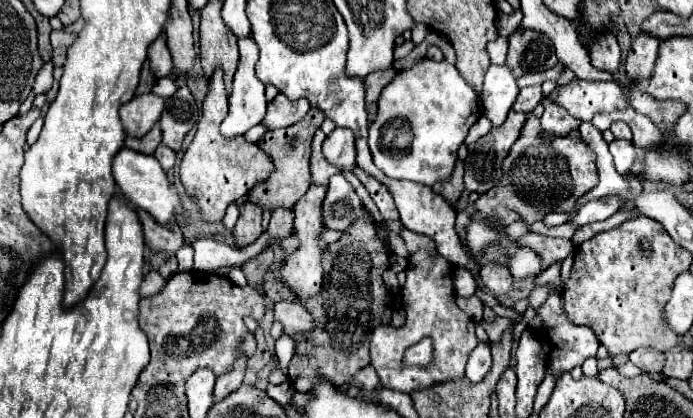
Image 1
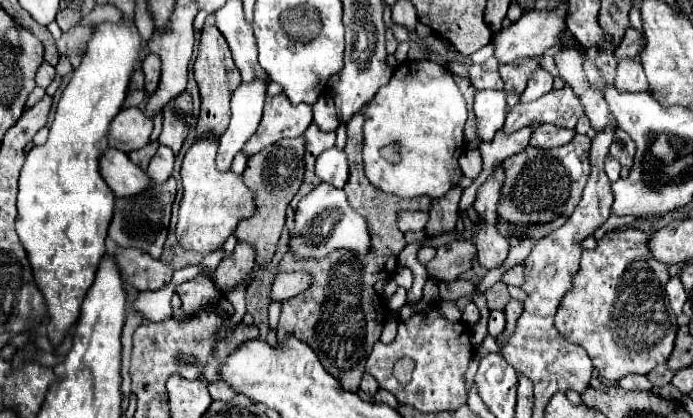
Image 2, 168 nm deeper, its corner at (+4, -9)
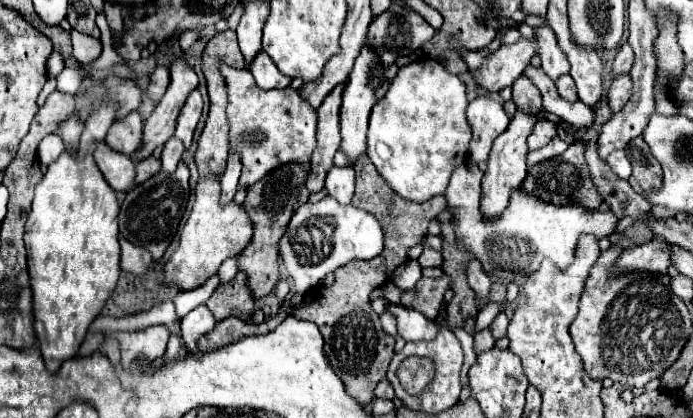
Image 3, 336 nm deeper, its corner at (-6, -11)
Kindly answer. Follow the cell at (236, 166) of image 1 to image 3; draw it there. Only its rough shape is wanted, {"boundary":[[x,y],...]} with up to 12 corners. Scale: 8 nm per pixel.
{"boundary":[[220,177],[196,203],[166,281],[194,289],[252,239],[244,205],[220,203]]}

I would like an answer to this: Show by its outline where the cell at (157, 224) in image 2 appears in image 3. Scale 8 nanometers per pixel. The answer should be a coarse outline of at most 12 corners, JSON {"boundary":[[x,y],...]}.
{"boundary":[[188,167],[130,189],[120,235],[158,261],[188,203]]}

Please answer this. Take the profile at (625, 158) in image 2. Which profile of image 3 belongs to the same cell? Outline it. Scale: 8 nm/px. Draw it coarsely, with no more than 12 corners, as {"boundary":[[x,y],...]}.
{"boundary":[[642,137],[626,145],[632,175],[644,193],[658,191],[662,167]]}

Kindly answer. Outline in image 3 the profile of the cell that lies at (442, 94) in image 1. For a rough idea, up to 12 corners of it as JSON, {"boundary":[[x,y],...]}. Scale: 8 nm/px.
{"boundary":[[400,67],[368,157],[394,193],[444,195],[472,137],[466,85]]}

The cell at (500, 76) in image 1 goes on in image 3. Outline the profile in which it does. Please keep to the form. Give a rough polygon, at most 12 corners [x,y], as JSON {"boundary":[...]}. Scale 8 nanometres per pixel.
{"boundary":[[476,97],[466,111],[470,161],[486,161],[508,127],[504,105]]}

